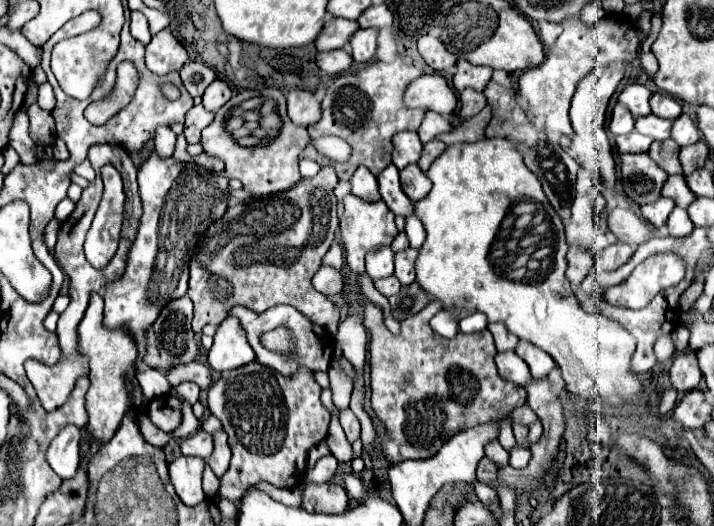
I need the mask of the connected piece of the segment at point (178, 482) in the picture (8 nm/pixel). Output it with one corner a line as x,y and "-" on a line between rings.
180,456
170,464
172,486
186,506
196,506
206,498
202,492
202,470
204,470
202,458

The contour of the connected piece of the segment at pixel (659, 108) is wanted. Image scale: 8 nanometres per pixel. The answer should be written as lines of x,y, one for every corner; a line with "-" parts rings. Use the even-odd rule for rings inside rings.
656,92
652,98
650,98
650,106
652,106
652,112
660,118
668,118
668,120
676,120
676,116
682,114
682,106
680,102
666,94
666,92

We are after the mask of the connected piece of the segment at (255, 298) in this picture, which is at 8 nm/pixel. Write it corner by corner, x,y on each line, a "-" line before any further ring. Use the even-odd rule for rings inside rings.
322,166
316,178
300,180
294,188
272,194
268,200
254,198
230,206
224,220
208,228
190,260
188,296
194,302
192,330
198,338
202,336
202,326
218,326
232,306
244,306
260,314
278,304
294,306
314,324
328,328
336,336
338,308
310,284
338,228
336,184
334,166

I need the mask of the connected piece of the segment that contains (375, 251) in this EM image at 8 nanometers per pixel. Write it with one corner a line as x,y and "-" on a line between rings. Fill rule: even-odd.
390,246
372,248
366,256
366,274
372,280
394,274
394,250

